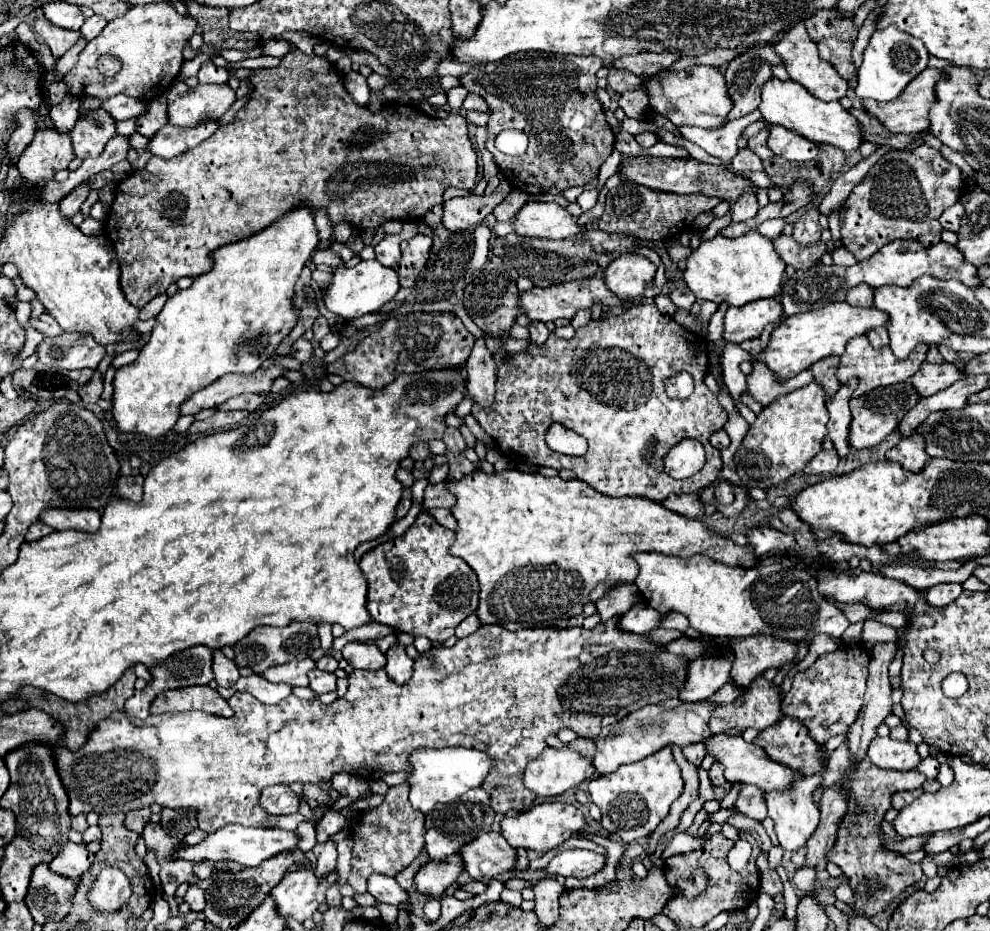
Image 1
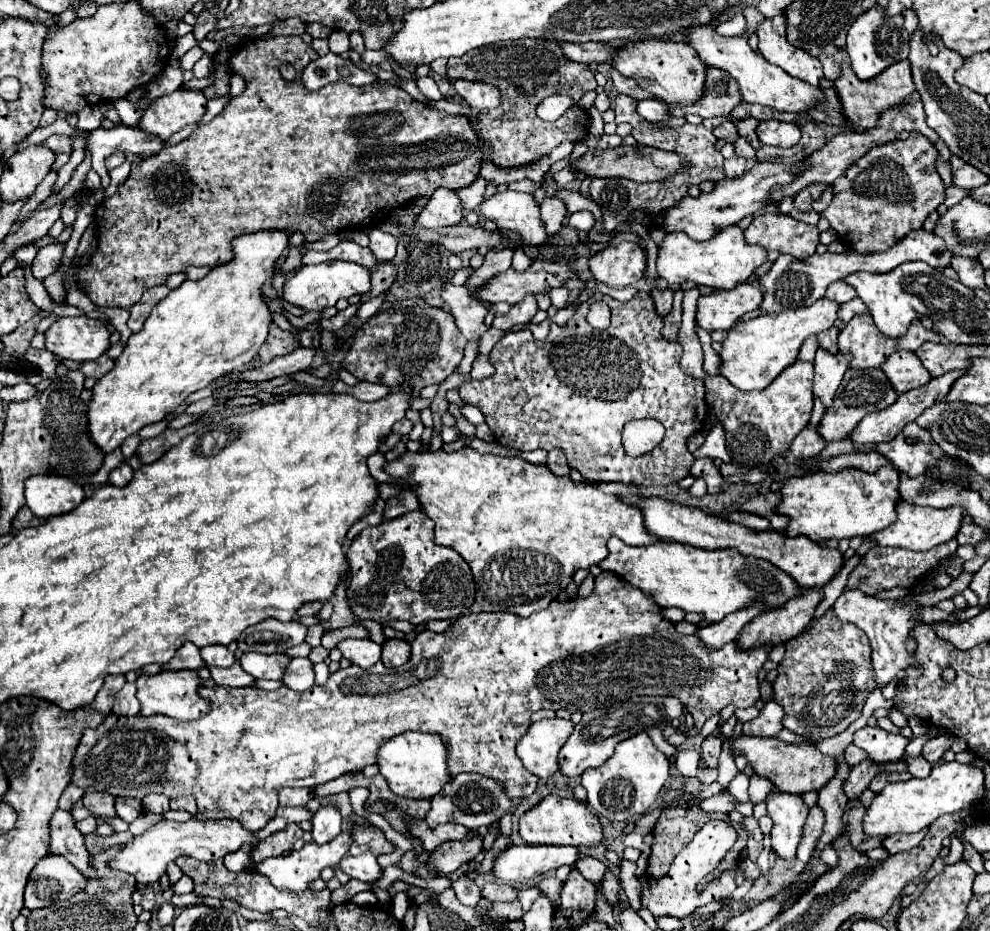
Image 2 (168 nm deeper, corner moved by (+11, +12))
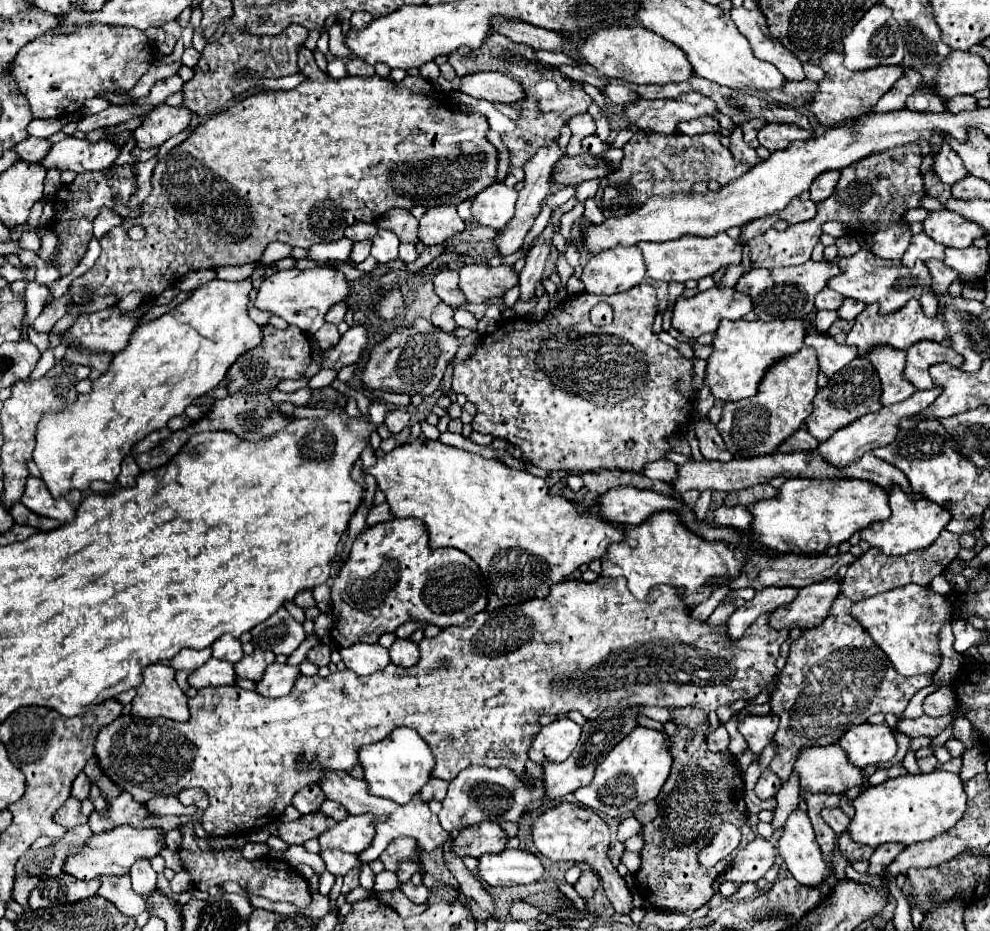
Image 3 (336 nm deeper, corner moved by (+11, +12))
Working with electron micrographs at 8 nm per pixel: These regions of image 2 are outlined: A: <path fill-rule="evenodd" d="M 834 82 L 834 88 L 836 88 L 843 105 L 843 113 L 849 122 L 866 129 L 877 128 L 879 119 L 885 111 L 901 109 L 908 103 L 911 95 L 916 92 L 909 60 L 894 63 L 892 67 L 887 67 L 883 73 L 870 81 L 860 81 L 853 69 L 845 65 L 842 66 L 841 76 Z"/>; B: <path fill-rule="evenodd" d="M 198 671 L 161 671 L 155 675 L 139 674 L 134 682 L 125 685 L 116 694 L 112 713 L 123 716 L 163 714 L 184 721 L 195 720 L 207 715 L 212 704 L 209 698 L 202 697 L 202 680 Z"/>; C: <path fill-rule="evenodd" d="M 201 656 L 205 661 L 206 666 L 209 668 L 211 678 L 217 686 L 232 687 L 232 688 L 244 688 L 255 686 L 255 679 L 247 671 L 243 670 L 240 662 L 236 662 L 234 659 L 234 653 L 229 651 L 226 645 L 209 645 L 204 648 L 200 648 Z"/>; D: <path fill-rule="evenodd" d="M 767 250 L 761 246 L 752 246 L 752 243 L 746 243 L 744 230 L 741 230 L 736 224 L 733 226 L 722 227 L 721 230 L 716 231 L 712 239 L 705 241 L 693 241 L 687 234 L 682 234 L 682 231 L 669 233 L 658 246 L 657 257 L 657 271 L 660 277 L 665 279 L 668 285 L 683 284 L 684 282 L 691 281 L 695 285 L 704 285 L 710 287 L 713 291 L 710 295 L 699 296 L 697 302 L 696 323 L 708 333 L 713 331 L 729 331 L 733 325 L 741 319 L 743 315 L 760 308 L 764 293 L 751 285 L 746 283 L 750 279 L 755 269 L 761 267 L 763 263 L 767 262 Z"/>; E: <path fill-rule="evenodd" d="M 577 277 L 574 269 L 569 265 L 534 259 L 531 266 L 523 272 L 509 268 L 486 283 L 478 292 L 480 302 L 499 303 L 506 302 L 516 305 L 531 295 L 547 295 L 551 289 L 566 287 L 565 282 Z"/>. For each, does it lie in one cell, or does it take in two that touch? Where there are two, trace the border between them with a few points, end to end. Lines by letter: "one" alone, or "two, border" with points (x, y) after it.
A: one
B: two, border (134, 682), (135, 698), (139, 703), (140, 713)
C: two, border (235, 662), (226, 667), (211, 666), (209, 668)
D: two, border (745, 283), (737, 284), (728, 290), (713, 290)
E: one

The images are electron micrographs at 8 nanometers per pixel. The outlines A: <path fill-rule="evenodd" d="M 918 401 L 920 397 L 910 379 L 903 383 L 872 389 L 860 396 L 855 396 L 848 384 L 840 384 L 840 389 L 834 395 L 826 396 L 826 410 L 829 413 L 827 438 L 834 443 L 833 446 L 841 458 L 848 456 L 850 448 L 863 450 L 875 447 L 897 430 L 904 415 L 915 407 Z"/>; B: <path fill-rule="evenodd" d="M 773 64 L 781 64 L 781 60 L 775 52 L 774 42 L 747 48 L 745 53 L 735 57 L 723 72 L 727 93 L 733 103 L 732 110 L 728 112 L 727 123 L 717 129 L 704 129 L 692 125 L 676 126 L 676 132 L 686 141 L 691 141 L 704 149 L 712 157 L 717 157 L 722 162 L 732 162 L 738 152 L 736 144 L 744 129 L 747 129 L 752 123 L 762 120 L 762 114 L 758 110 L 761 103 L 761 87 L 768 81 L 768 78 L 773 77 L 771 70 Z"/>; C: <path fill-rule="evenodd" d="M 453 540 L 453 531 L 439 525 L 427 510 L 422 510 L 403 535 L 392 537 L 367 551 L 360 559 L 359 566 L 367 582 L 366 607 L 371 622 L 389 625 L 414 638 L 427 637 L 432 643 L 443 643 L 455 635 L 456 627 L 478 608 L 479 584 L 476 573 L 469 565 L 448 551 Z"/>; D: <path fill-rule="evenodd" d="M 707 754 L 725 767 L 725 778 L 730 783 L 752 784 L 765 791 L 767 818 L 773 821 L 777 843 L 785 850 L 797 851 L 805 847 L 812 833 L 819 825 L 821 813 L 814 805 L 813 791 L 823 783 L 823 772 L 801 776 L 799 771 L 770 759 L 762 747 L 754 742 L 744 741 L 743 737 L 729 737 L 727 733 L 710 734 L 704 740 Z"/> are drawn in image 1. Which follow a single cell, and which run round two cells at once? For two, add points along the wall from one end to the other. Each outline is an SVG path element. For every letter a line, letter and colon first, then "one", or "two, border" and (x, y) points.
A: two, border (854, 395), (848, 402), (851, 421), (848, 428), (847, 443), (851, 447)
B: two, border (757, 110), (755, 109), (742, 117), (727, 121)
C: one
D: two, border (800, 776), (784, 790), (765, 792)

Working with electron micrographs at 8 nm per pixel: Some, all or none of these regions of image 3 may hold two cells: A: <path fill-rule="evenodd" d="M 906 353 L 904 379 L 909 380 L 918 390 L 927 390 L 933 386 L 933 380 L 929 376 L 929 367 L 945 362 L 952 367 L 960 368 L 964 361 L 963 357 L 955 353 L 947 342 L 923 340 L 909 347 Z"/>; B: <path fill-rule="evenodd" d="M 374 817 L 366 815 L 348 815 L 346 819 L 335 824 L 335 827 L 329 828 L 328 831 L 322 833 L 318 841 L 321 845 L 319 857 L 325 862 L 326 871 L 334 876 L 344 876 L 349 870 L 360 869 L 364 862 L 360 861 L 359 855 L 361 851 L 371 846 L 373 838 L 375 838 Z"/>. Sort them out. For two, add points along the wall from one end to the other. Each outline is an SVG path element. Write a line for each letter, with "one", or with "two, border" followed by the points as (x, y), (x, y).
A: one
B: two, border (321, 850), (336, 848), (358, 855)

